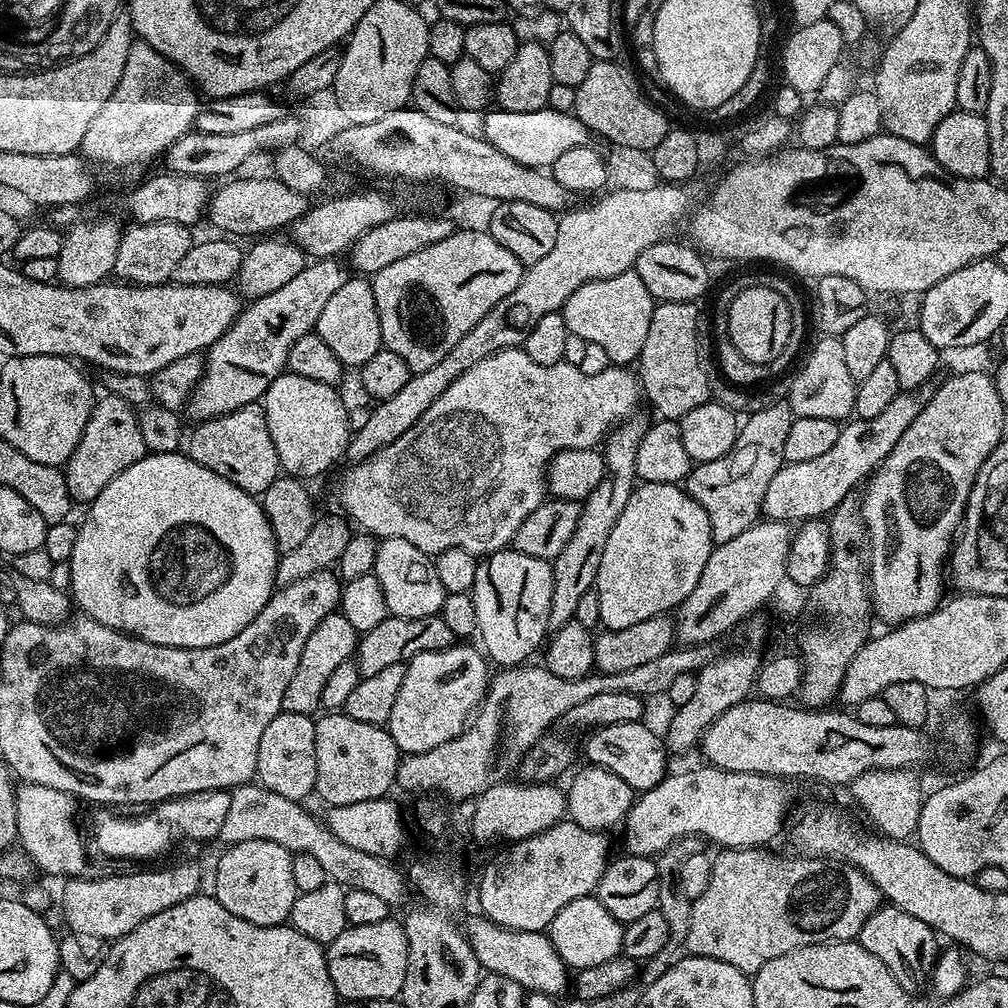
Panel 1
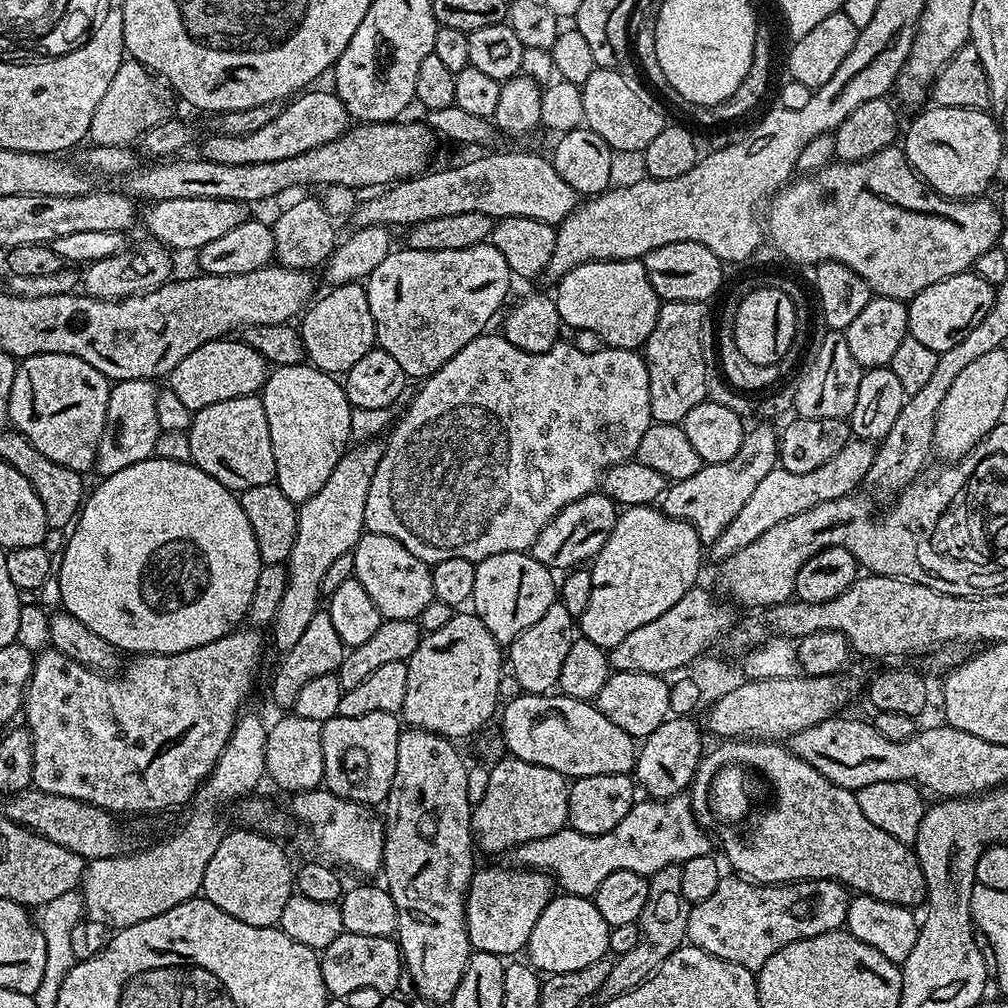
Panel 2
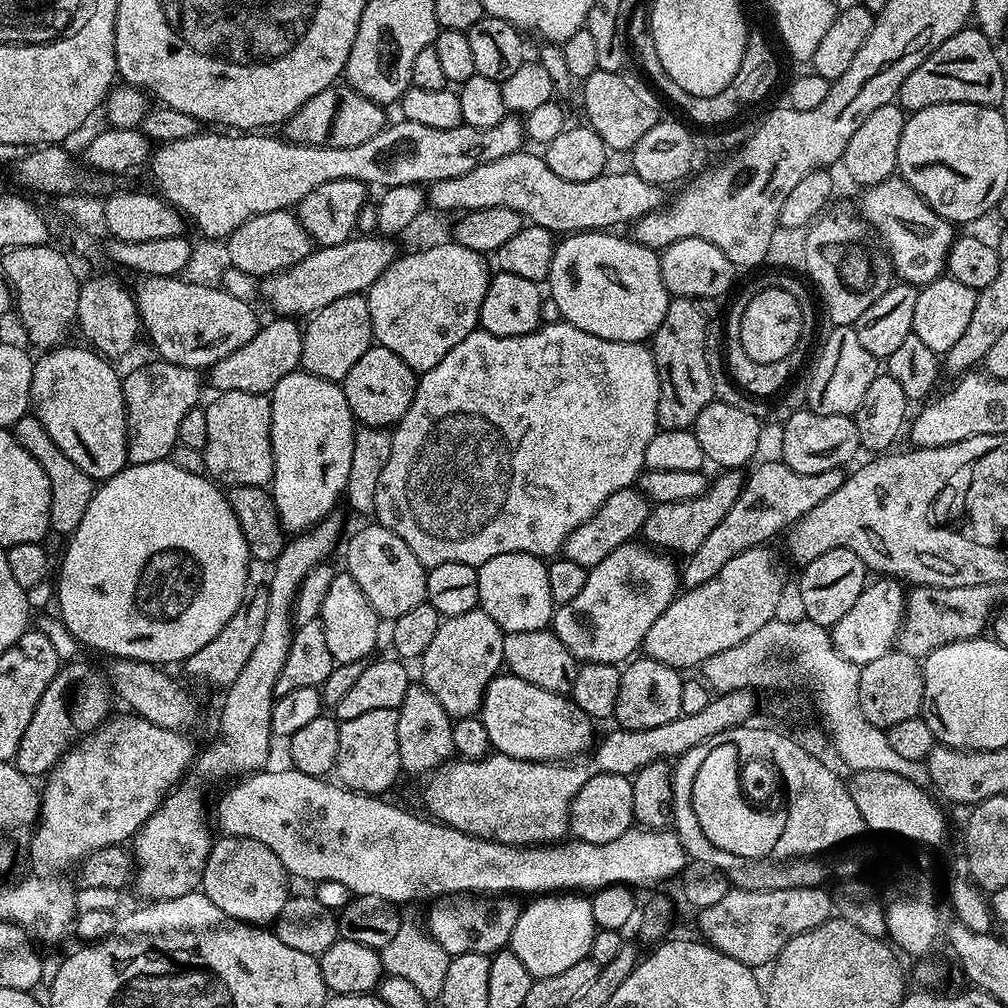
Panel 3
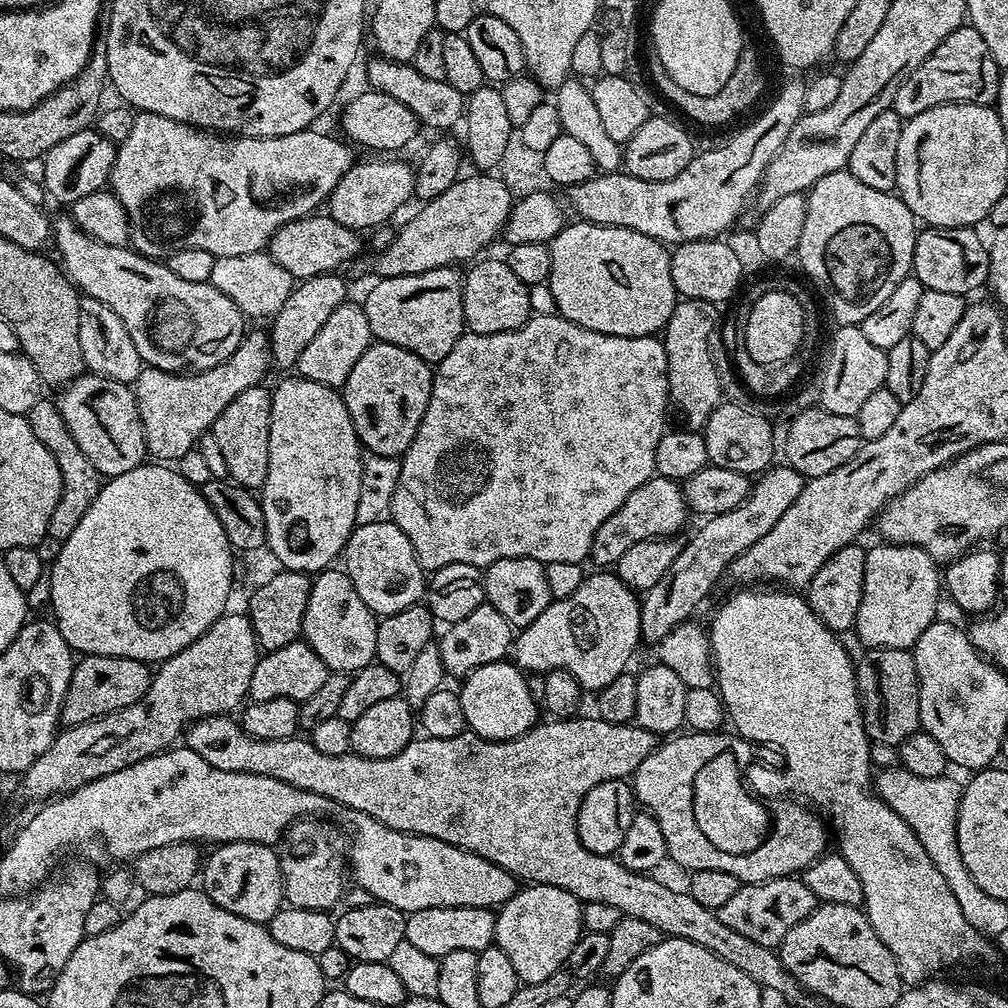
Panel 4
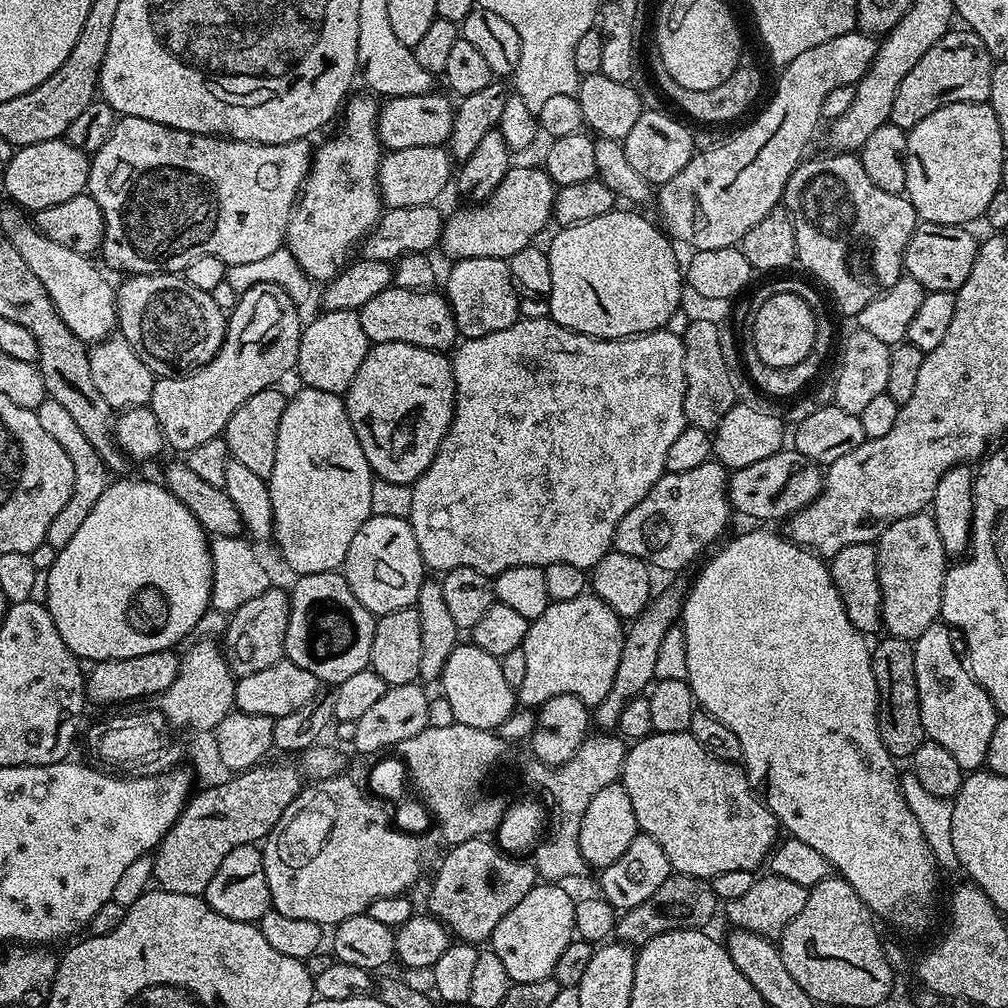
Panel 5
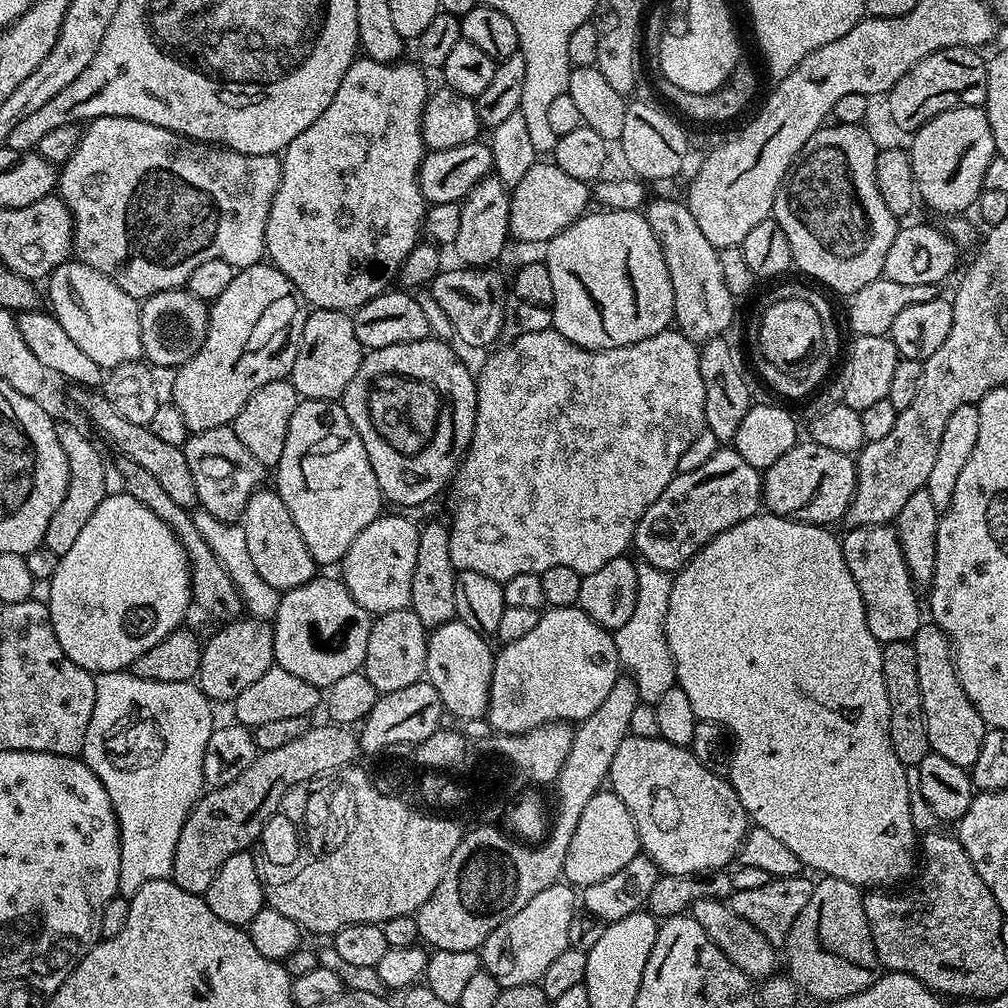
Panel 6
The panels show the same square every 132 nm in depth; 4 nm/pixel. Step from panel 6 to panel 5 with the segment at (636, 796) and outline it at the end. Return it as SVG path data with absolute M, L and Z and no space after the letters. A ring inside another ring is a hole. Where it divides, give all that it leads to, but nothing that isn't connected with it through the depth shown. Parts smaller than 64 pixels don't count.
M688 731L675 732L674 734L657 732L635 741L624 753L622 783L626 794L630 794L630 802L634 806L634 818L636 819L637 829L641 833L647 834L650 838L654 838L654 842L658 842L658 846L662 846L662 850L666 850L666 858L670 858L673 873L681 876L711 878L722 874L726 870L746 870L747 872L755 873L757 871L756 867L759 864L761 867L768 857L771 856L772 849L776 847L778 837L782 832L781 825L778 823L776 816L764 805L763 799L759 795L752 796L753 789L749 785L748 774L744 771L743 767L731 760L714 758L714 754L710 754L702 746L698 746L698 742Z

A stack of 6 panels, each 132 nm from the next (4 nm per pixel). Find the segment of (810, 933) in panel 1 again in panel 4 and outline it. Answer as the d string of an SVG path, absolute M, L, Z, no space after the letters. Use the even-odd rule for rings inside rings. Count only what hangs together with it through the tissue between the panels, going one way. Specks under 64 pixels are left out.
M799 875L779 876L761 884L741 884L738 894L731 896L720 907L718 915L726 926L730 926L730 930L738 930L738 934L758 942L758 946L776 948L784 941L789 930L815 910L817 903L814 890L810 890Z

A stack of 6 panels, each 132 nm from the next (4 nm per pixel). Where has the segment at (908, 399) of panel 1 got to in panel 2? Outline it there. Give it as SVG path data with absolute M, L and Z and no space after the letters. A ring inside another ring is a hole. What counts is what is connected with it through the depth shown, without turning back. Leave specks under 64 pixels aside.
M852 438L849 439L846 446L842 446L842 450L838 450L838 454L834 454L834 458L830 458L830 462L818 466L818 470L809 470L807 474L790 474L790 470L779 466L770 470L770 474L762 478L762 483L754 489L749 500L742 505L742 511L734 517L734 522L730 522L730 526L726 526L726 530L722 530L719 538L710 545L713 558L716 559L716 562L723 562L738 550L742 550L742 546L750 546L754 538L766 534L770 526L778 526L778 522L786 522L786 518L794 518L794 514L802 514L802 510L810 510L822 502L834 502L834 498L853 495L863 485L866 474L876 457L876 450L875 443Z

